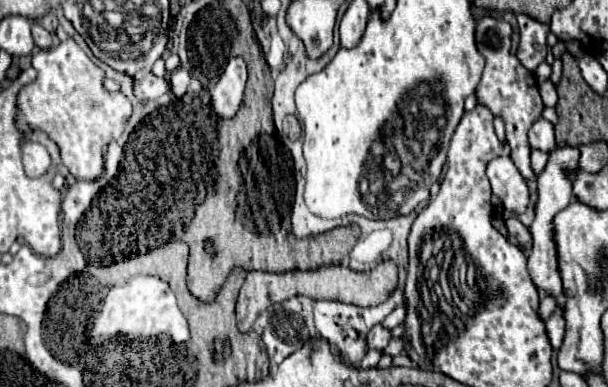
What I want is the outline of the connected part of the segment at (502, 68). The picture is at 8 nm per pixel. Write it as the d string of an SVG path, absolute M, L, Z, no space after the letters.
M491 16L483 18L477 24L477 48L487 60L483 78L477 86L479 104L487 106L495 116L503 118L507 142L511 146L511 160L515 162L517 170L521 172L525 180L537 180L537 174L533 172L531 162L529 162L531 146L527 140L527 130L531 128L535 120L541 117L545 106L539 96L535 76L529 70L525 70L515 56L511 56L511 24L505 20L491 18Z

